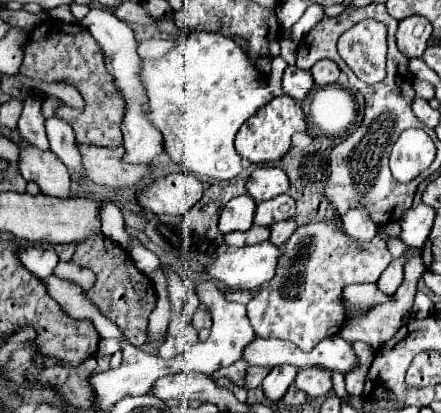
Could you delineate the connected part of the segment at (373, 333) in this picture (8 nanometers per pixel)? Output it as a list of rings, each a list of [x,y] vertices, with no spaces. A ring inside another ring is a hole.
[[[417,254],[417,256],[407,258],[407,262],[403,264],[403,282],[401,282],[401,286],[397,288],[397,292],[393,294],[393,300],[375,306],[375,310],[371,310],[369,314],[361,314],[360,317],[346,320],[338,336],[350,343],[355,341],[367,342],[367,344],[371,344],[373,348],[379,348],[381,344],[385,344],[387,340],[391,340],[393,334],[409,320],[409,312],[411,312],[411,306],[413,306],[417,282],[419,282],[419,278],[421,278],[423,274],[425,274],[425,266],[423,266],[421,256]]]

